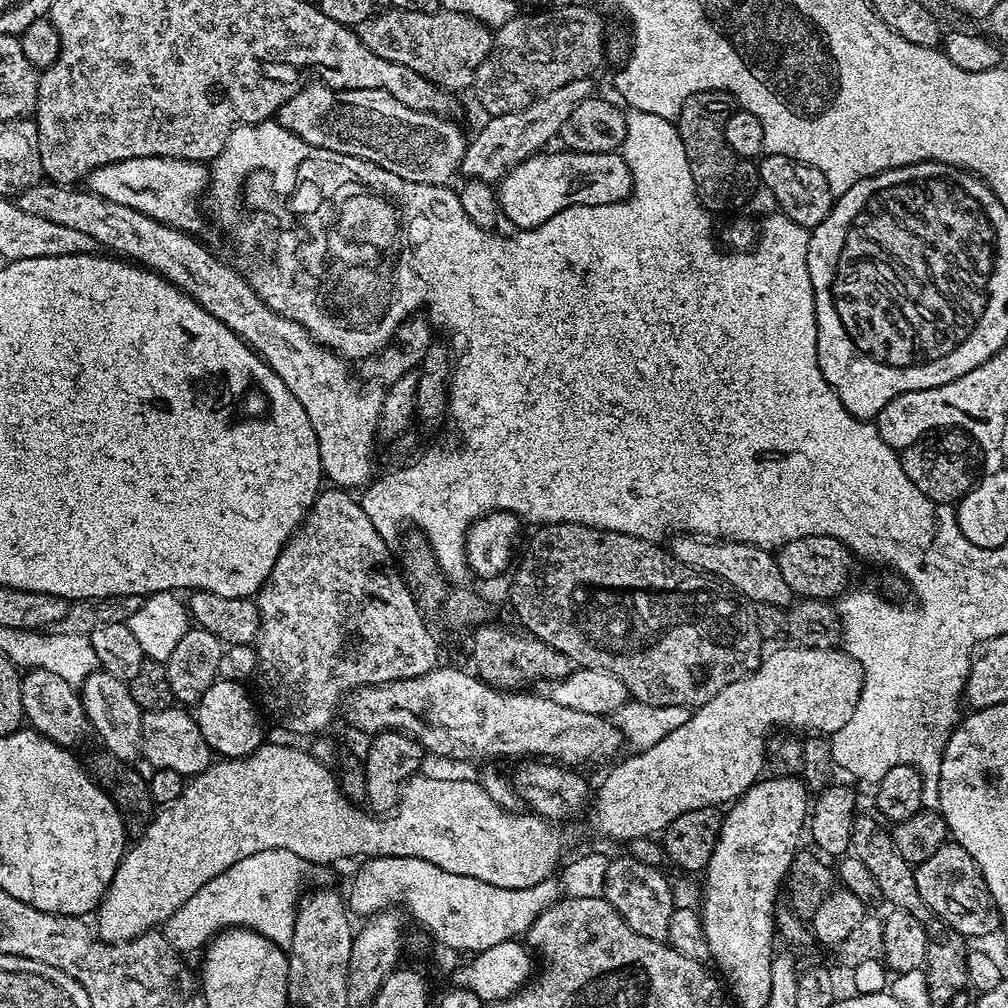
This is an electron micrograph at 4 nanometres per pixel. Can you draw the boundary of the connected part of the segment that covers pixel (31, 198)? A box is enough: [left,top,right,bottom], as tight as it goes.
[18,182,374,490]

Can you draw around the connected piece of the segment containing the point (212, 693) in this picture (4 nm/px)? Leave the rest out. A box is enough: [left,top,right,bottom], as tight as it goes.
[194,678,264,759]

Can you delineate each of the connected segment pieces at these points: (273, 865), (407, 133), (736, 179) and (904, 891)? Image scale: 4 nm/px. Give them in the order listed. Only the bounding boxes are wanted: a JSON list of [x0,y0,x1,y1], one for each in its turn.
[[162,850,328,954],[291,82,466,185],[675,92,761,214],[850,814,970,1002]]

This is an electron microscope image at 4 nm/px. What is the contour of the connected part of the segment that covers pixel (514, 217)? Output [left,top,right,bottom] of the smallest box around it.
[498,150,632,230]

